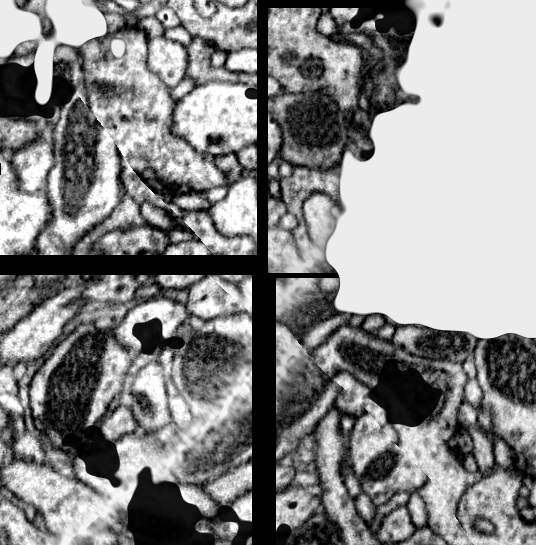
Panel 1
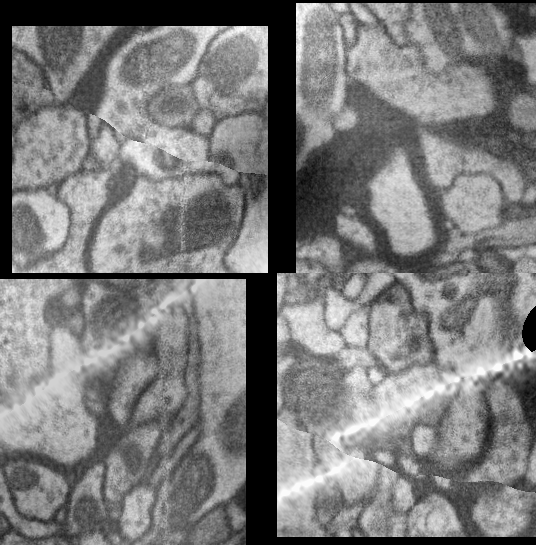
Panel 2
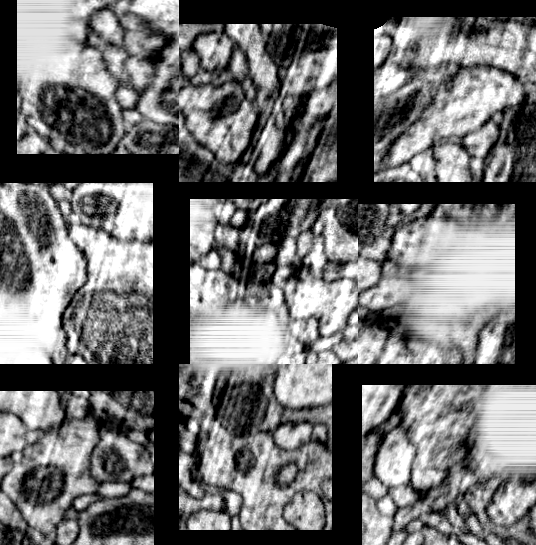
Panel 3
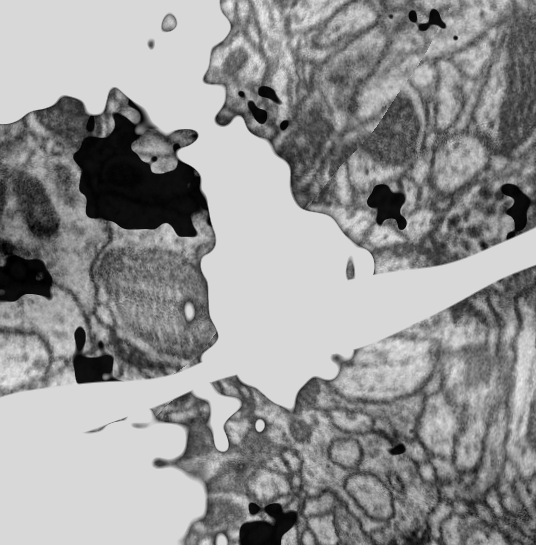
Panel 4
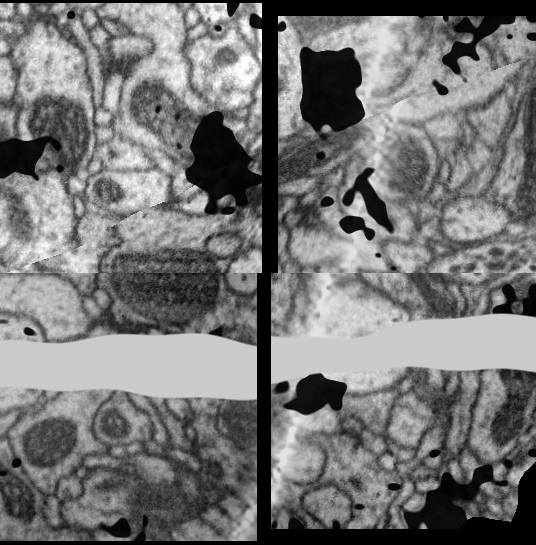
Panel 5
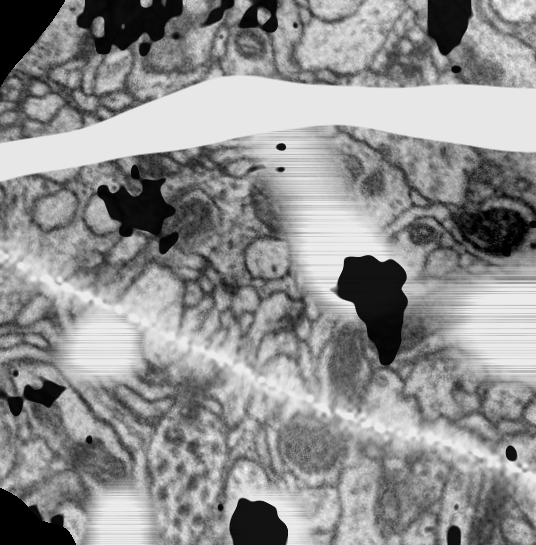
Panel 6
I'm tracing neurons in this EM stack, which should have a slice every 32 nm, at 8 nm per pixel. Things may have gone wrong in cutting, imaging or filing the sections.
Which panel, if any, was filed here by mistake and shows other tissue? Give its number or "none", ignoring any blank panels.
2

